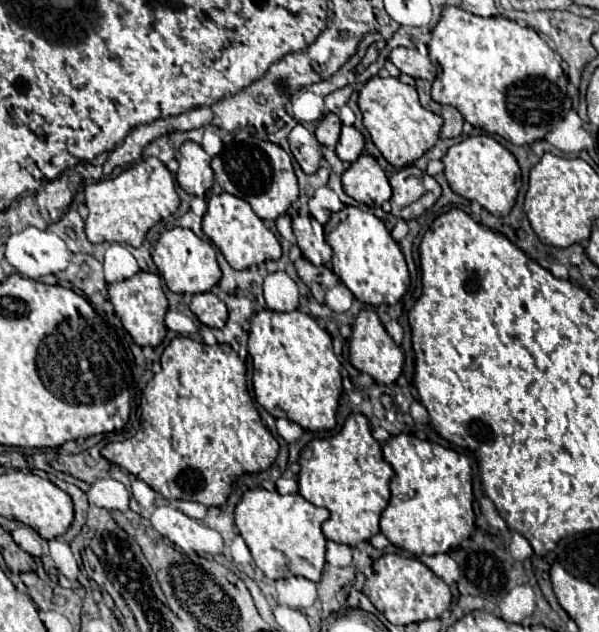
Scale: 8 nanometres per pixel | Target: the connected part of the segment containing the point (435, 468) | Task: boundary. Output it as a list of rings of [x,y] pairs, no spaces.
[[[406,433],[392,437],[382,449],[384,459],[394,469],[392,497],[380,517],[380,531],[390,543],[412,555],[436,555],[450,553],[473,534],[476,516],[472,509],[472,467],[466,455]]]

